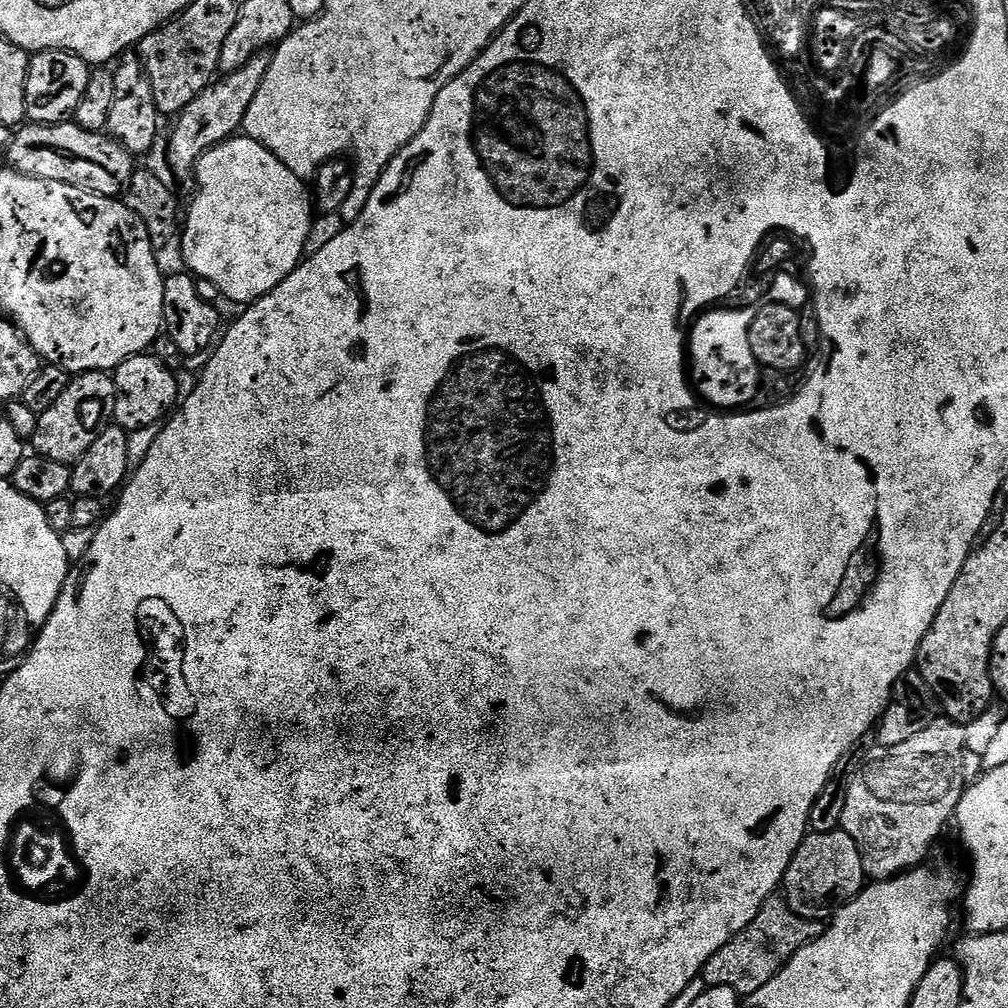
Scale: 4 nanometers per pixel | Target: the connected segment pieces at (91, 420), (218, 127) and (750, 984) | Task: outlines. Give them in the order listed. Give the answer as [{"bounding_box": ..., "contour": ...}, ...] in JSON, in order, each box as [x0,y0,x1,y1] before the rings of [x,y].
[{"bounding_box":[30,372,115,466],"contour":[[[81,372],[73,375],[58,402],[54,402],[50,410],[39,413],[40,421],[30,441],[31,447],[36,447],[33,448],[35,455],[75,466],[82,454],[94,446],[98,434],[113,423],[115,397],[114,382],[109,373]]]},{"bounding_box":[167,50,273,177],"contour":[[[265,50],[254,54],[246,66],[221,75],[212,81],[190,106],[175,117],[176,126],[172,130],[172,138],[167,141],[168,164],[176,171],[177,177],[191,177],[198,161],[211,148],[217,148],[224,140],[230,140],[243,129],[246,110],[250,110],[250,102],[254,102],[254,94],[258,94],[258,86],[262,86],[262,78],[266,78],[266,70],[270,70],[273,53]]]},{"bounding_box":[702,894,825,998],"contour":[[[773,894],[758,910],[754,922],[743,928],[710,962],[706,962],[702,979],[707,987],[730,986],[742,998],[753,996],[770,978],[774,978],[810,942],[814,942],[825,930],[819,920],[807,920],[788,908],[787,900]]]}]

